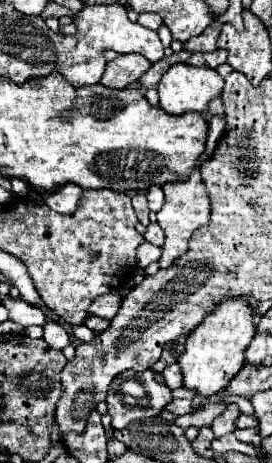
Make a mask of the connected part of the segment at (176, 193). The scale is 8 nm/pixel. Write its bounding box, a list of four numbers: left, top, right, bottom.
[158,170,210,268]

